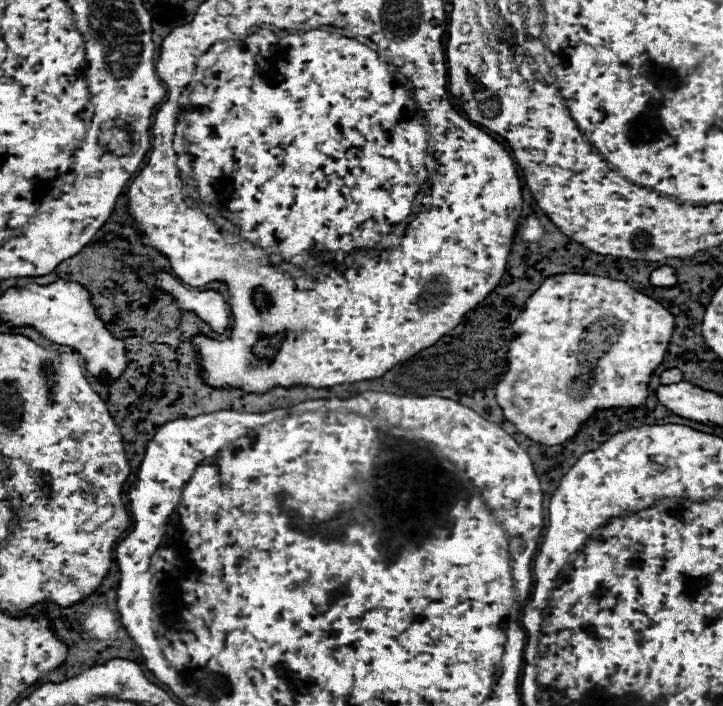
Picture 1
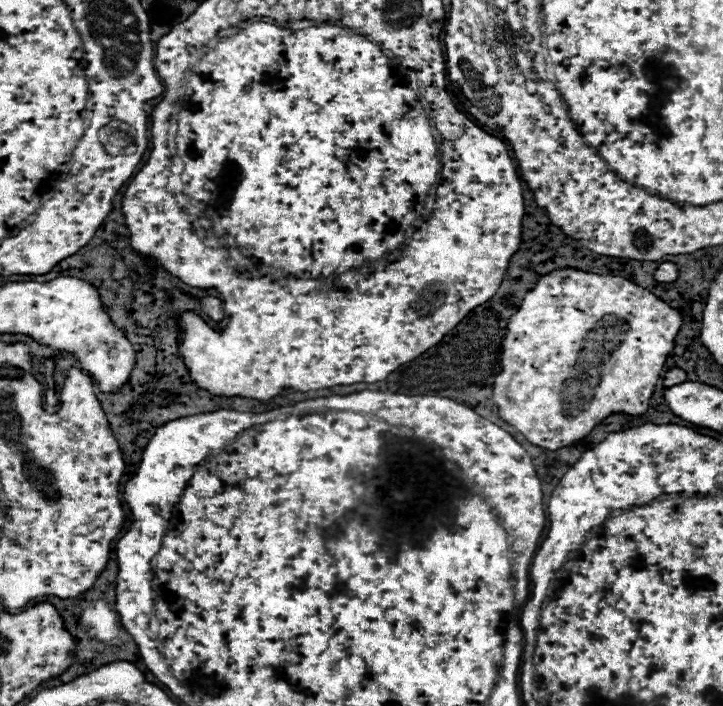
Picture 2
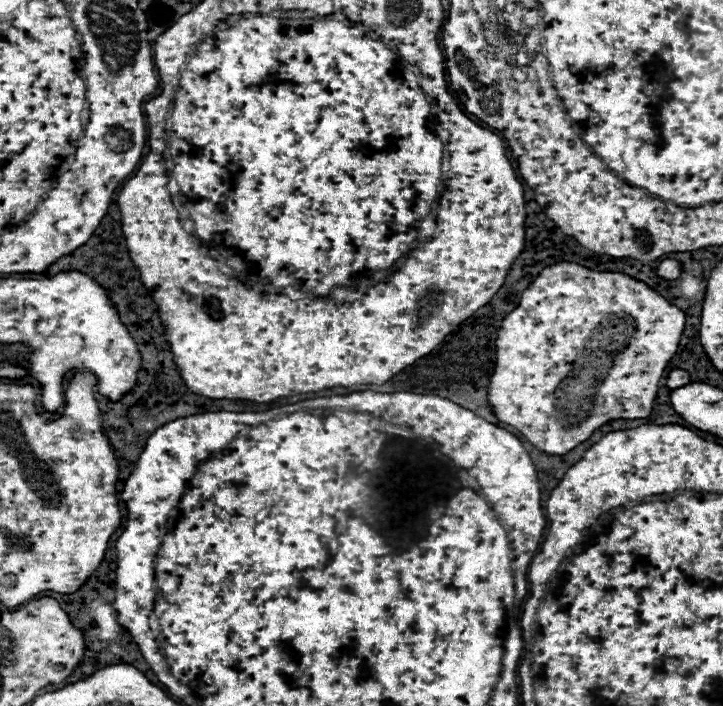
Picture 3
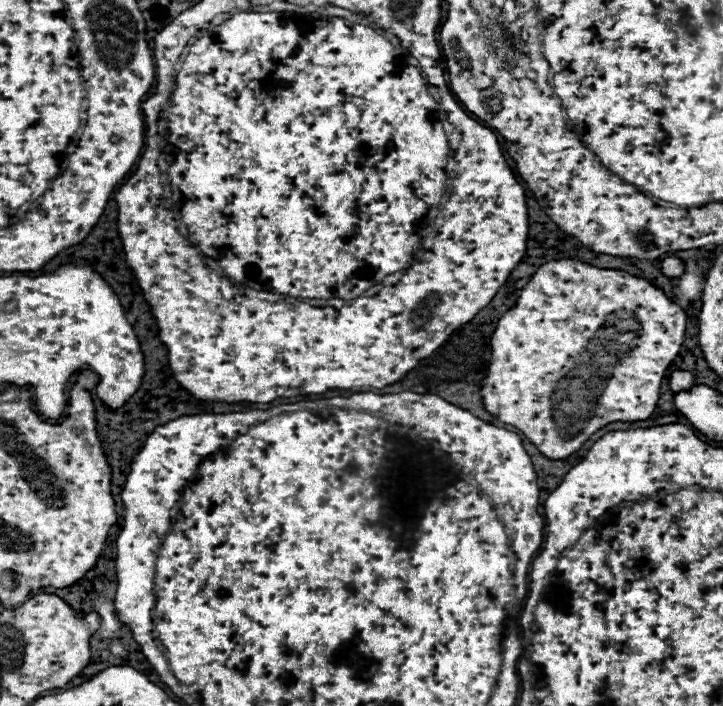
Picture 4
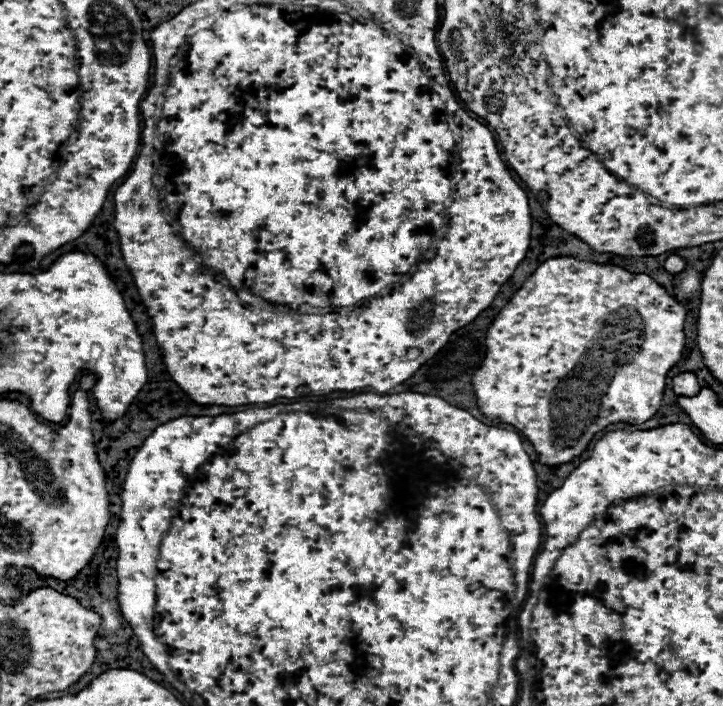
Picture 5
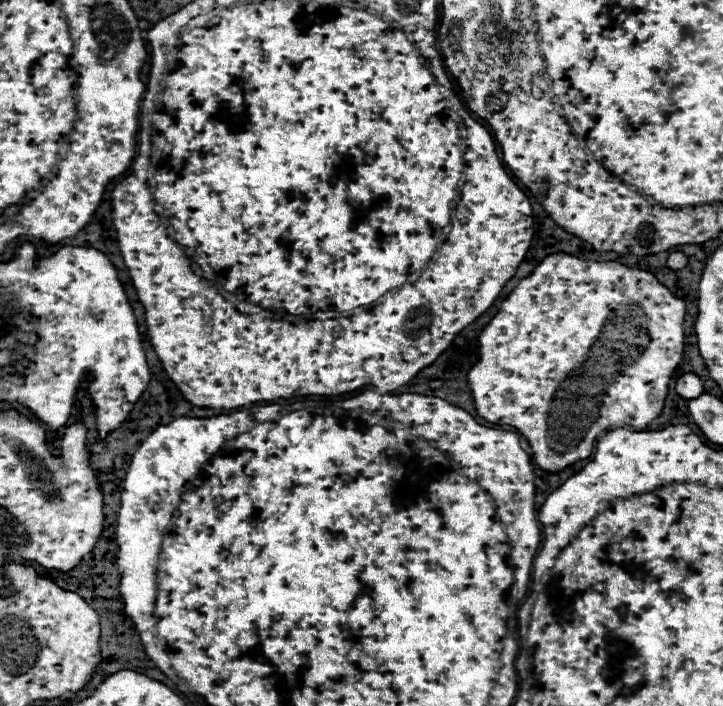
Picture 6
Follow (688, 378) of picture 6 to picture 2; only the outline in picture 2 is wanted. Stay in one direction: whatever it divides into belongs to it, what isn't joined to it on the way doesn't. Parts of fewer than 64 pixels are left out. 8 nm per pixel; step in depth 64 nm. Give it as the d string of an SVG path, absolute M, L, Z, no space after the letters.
M672 368L664 374L664 386L676 386L676 384L682 384L684 380L686 380L686 372L680 368Z

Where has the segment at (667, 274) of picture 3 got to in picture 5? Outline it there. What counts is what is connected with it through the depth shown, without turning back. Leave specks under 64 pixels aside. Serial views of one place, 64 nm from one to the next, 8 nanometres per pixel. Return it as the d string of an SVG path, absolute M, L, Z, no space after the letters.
M670 256L664 262L664 270L670 274L680 274L684 270L684 266L686 266L686 262L680 256Z

